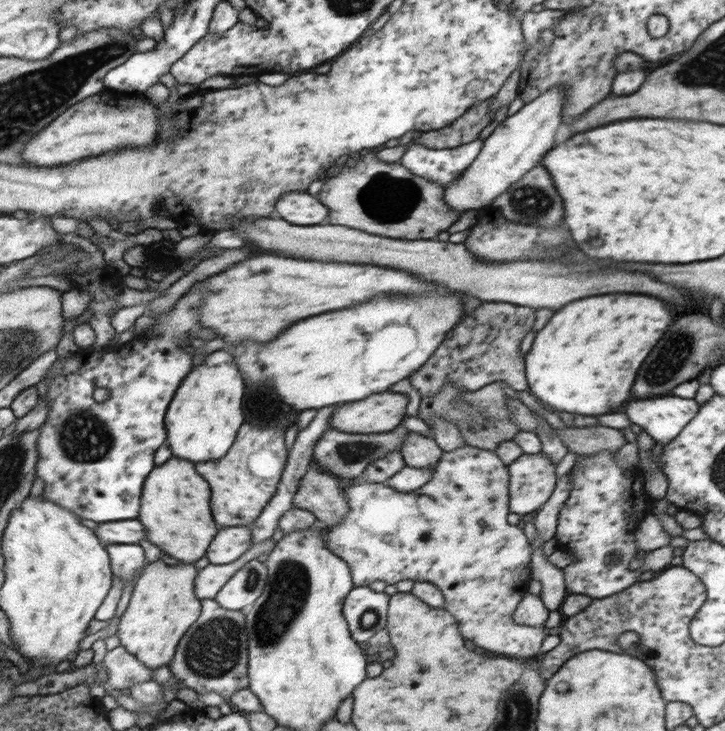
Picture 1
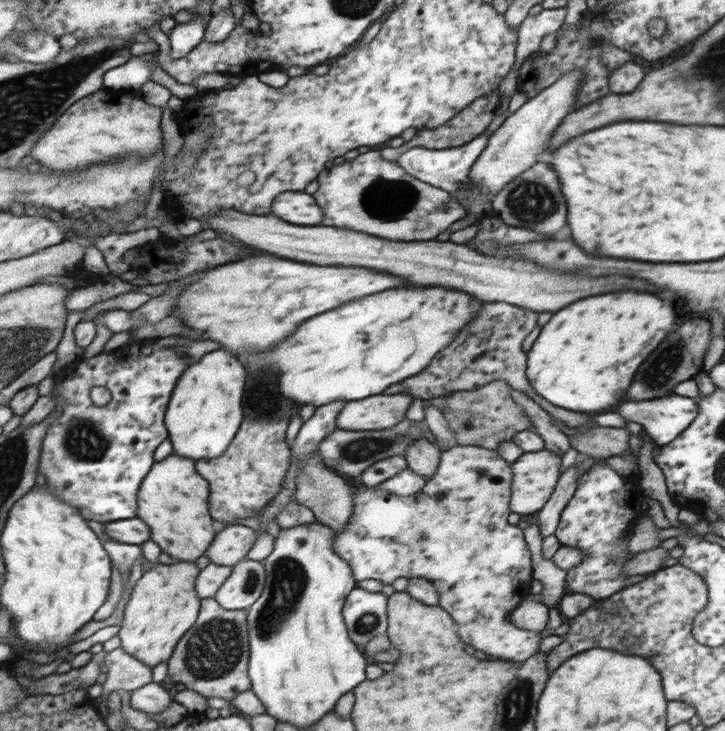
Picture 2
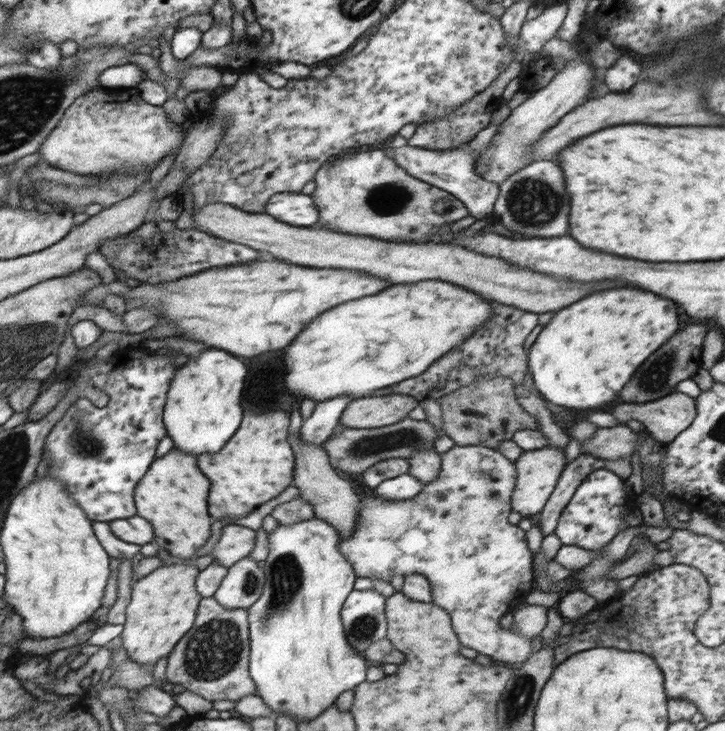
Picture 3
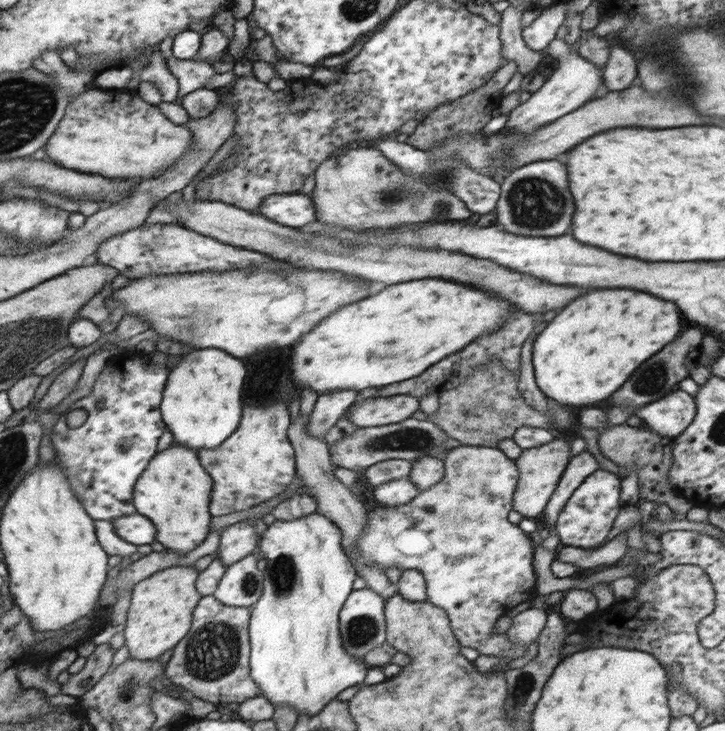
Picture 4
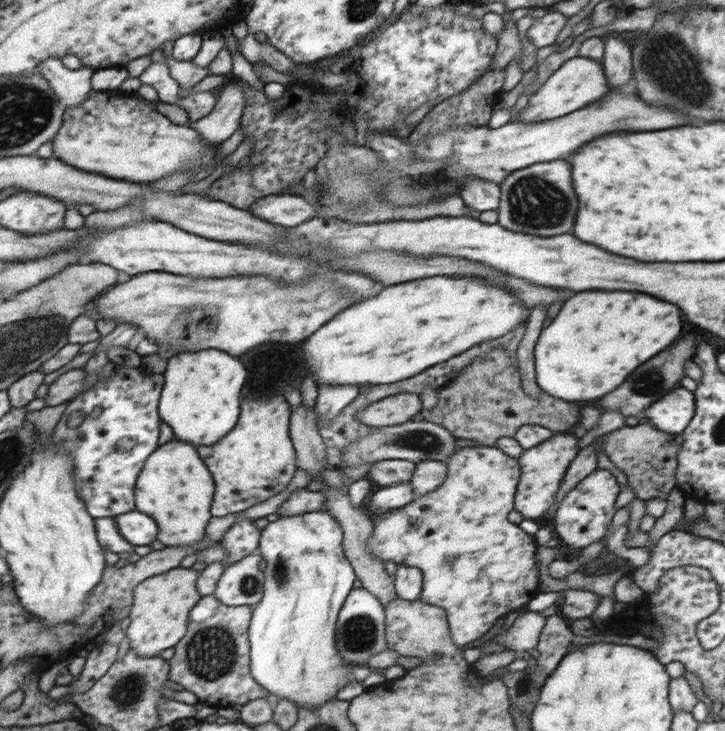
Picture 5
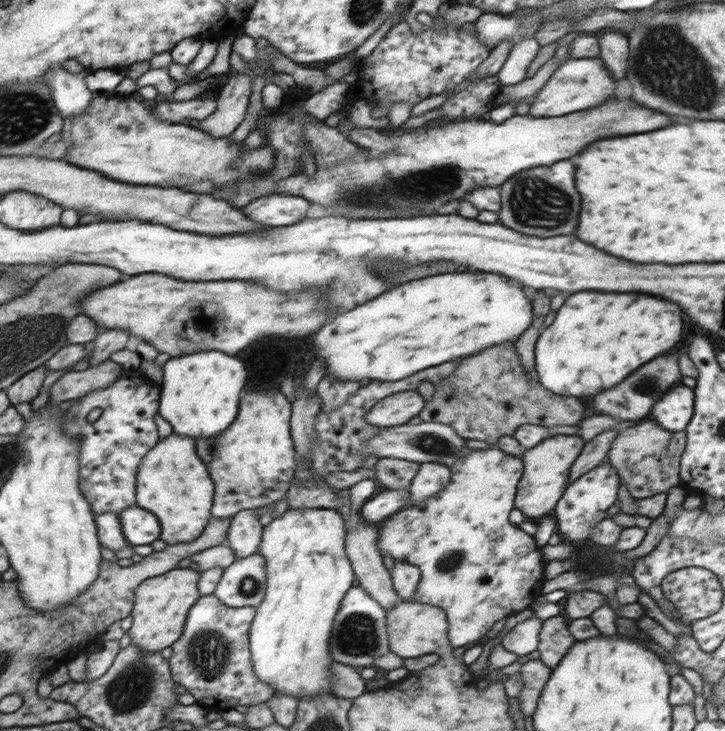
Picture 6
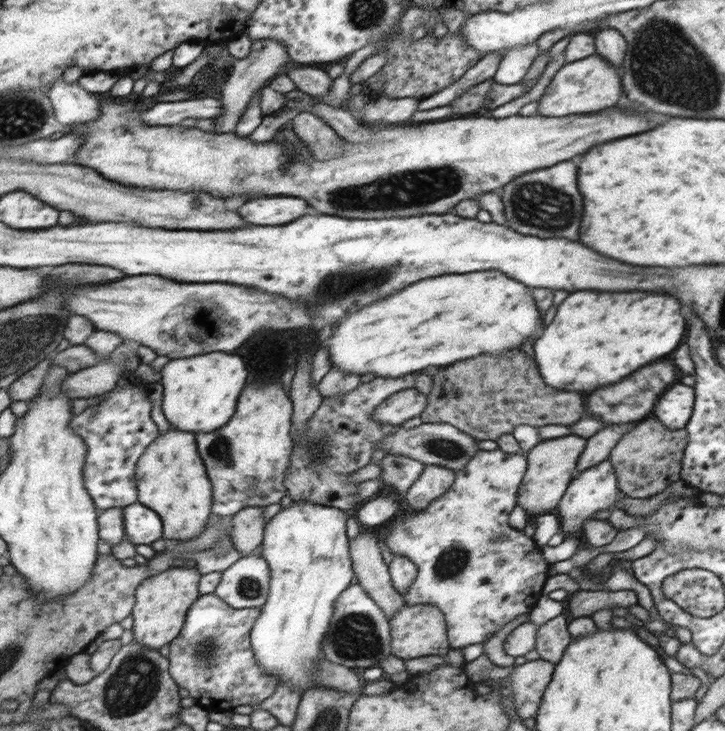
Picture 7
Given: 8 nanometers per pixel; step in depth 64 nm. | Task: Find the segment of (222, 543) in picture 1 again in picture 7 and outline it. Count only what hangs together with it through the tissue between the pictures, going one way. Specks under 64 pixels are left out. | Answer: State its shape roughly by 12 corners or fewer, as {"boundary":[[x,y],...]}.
{"boundary":[[262,506],[230,518],[230,538],[242,557],[265,536]]}

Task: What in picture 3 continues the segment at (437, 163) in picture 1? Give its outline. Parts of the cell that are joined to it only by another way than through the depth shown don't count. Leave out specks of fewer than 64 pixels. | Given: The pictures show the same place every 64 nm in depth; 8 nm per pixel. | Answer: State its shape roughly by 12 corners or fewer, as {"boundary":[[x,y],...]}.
{"boundary":[[489,123],[464,147],[390,152],[413,177],[454,193],[472,216],[492,215],[498,184],[476,174]]}

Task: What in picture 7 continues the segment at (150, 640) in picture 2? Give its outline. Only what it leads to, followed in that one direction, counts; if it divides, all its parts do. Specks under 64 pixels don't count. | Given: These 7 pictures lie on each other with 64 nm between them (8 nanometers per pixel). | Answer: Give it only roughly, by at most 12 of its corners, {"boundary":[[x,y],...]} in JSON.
{"boundary":[[176,567],[146,578],[134,641],[172,643],[200,596],[201,573]]}

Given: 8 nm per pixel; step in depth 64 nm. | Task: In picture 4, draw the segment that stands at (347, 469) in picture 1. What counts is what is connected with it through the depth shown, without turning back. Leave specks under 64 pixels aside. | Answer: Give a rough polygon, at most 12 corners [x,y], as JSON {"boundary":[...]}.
{"boundary":[[429,420],[356,429],[330,446],[335,468],[443,459],[448,433]]}

